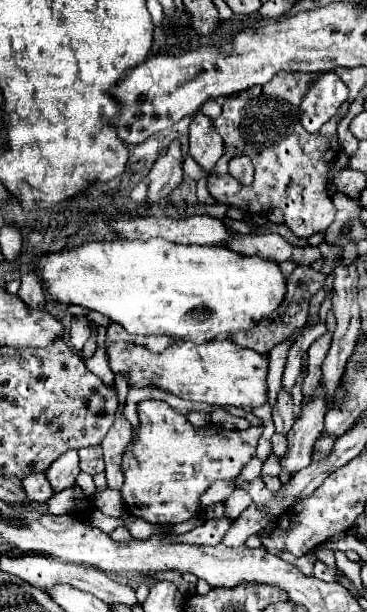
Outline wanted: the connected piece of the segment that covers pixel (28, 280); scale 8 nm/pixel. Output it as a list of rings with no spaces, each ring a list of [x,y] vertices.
[[[27,272],[21,276],[21,290],[19,290],[19,298],[23,302],[27,302],[27,306],[35,306],[39,310],[45,308],[45,294],[43,288],[39,284],[39,278],[33,272]]]

